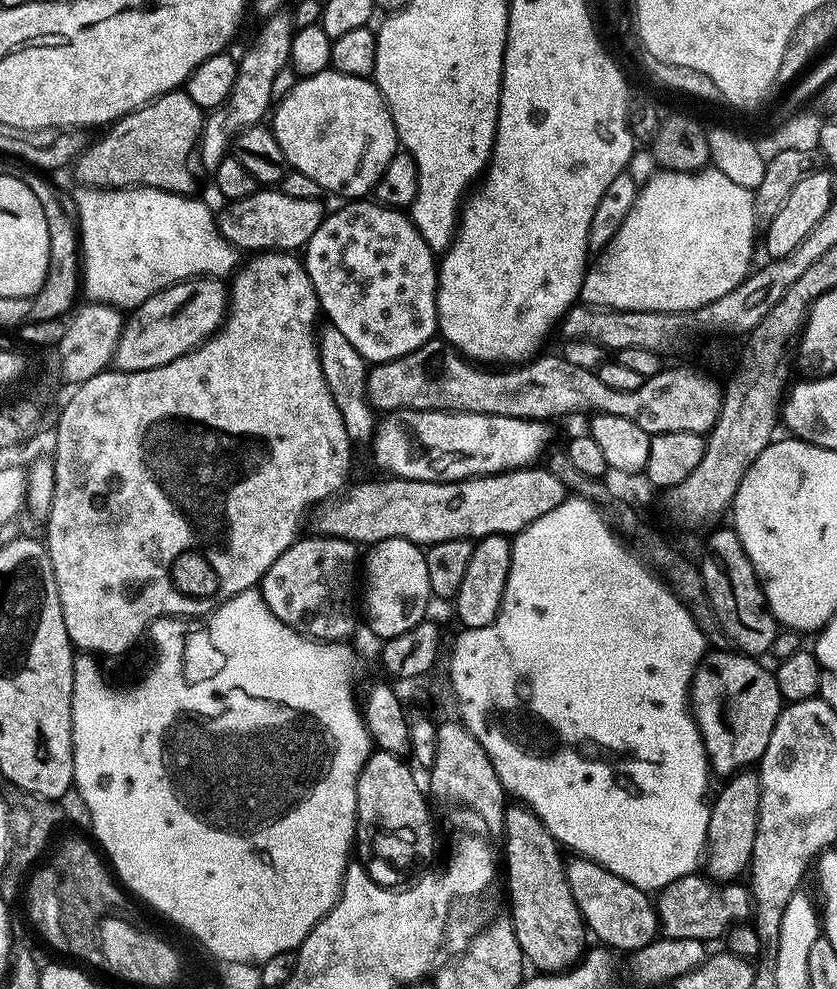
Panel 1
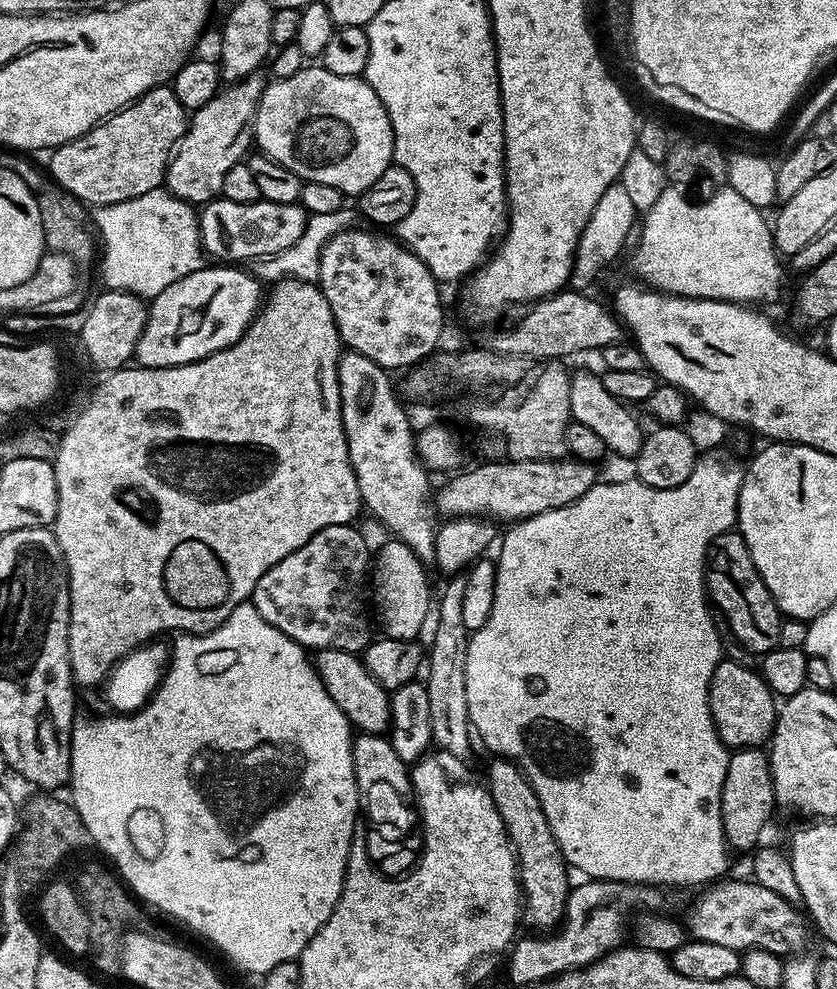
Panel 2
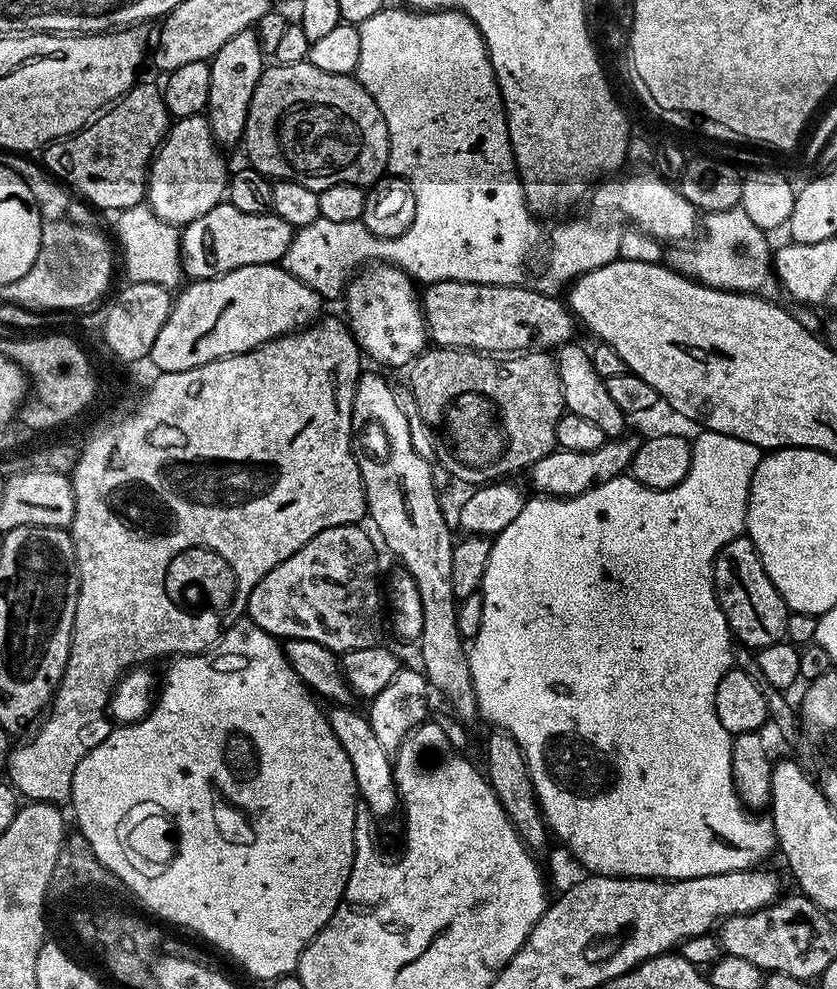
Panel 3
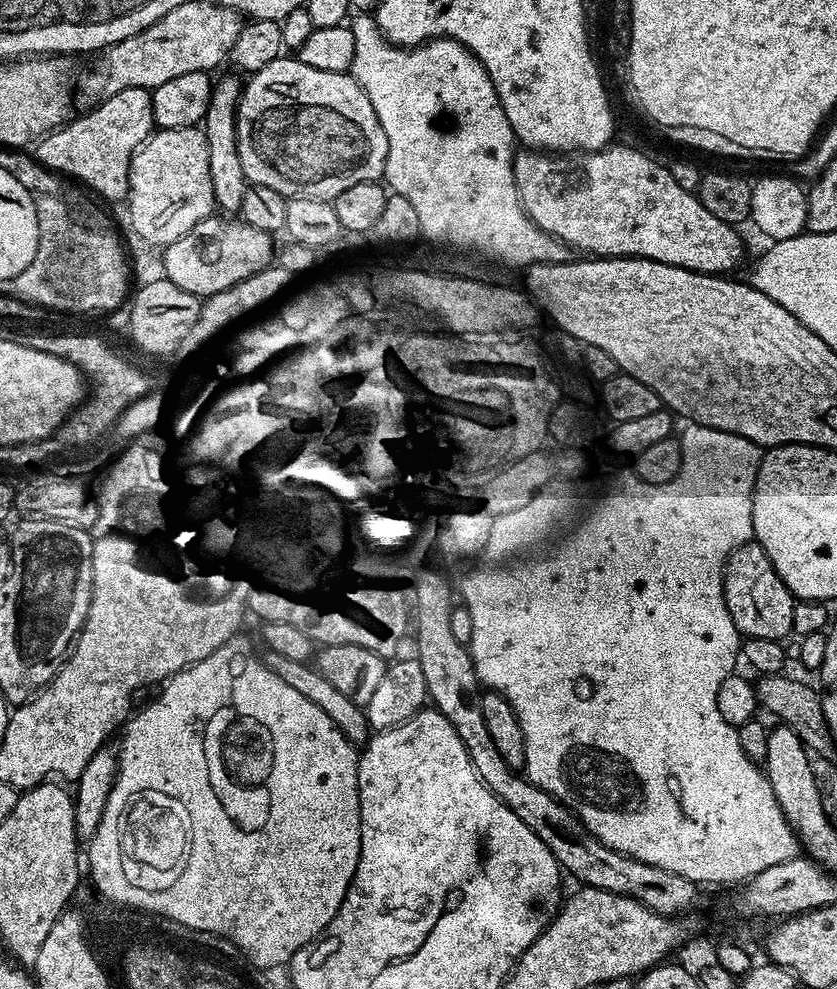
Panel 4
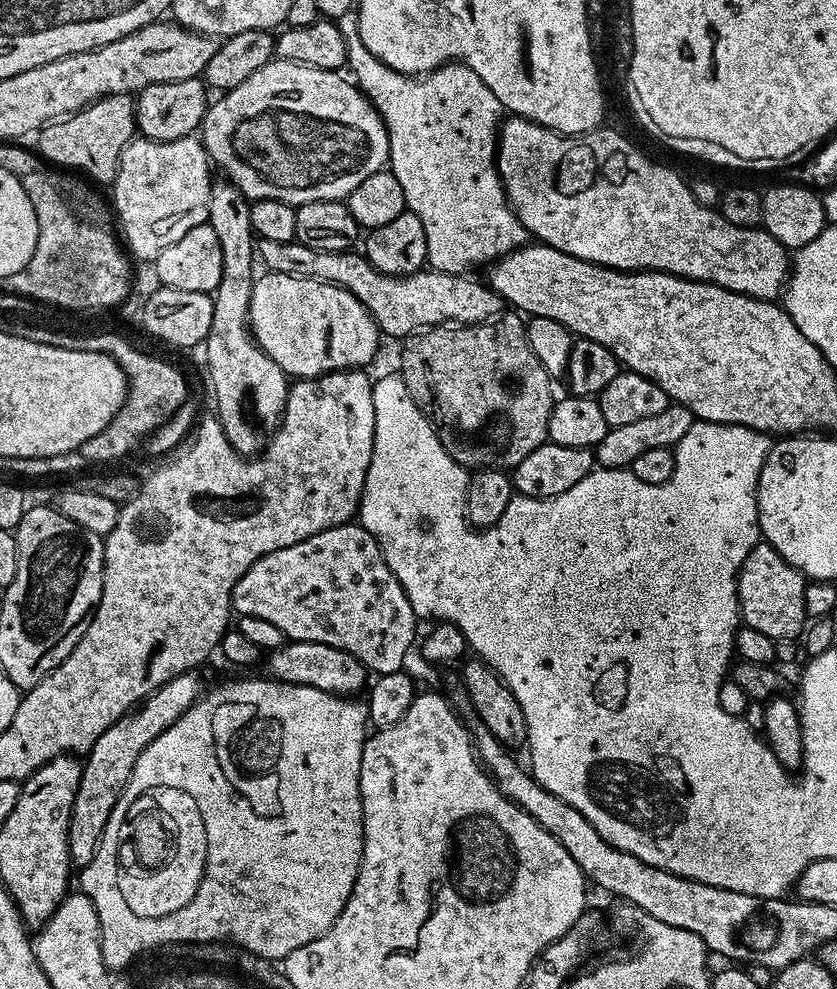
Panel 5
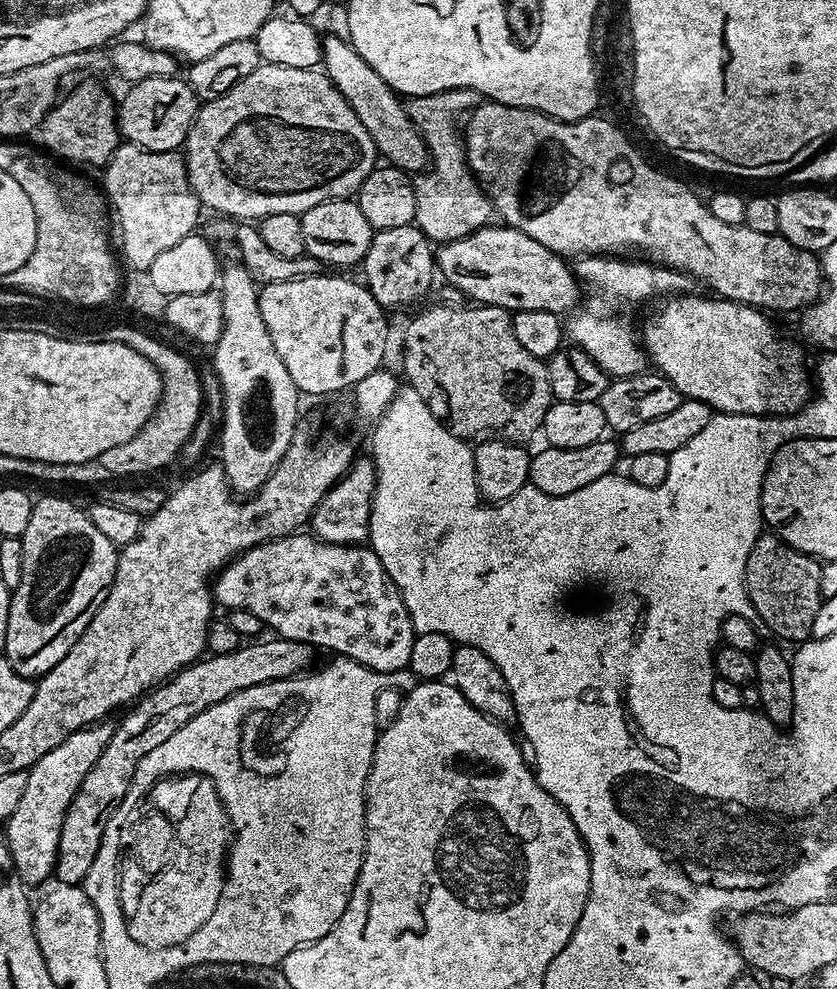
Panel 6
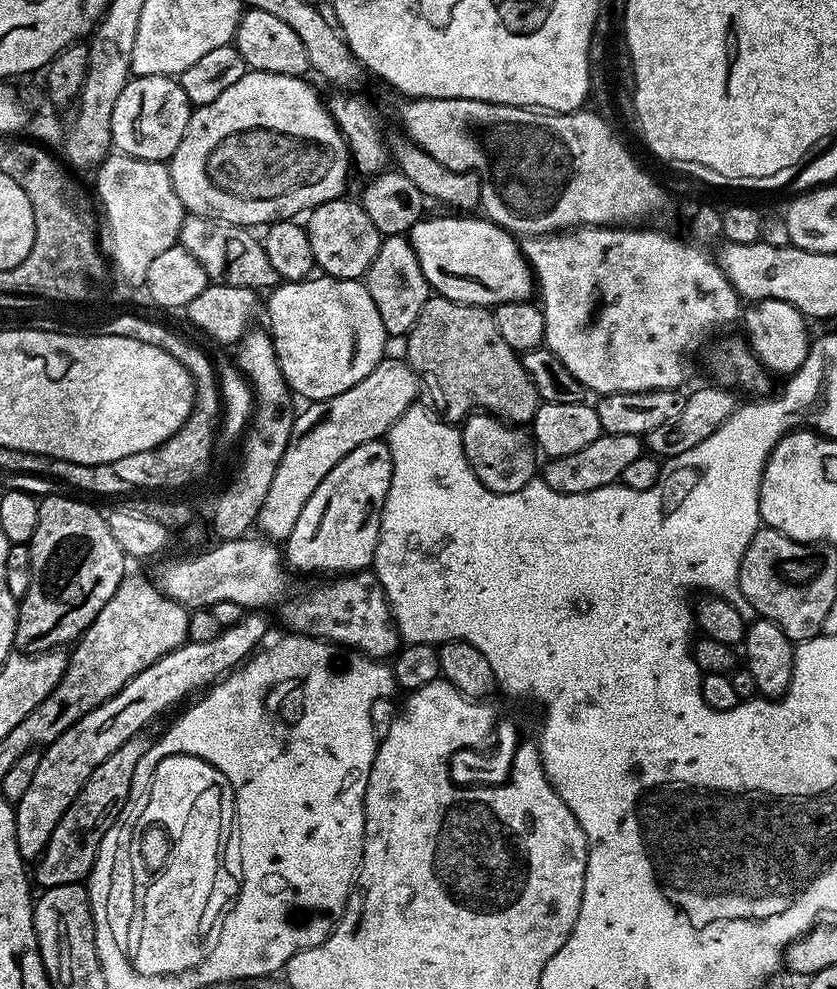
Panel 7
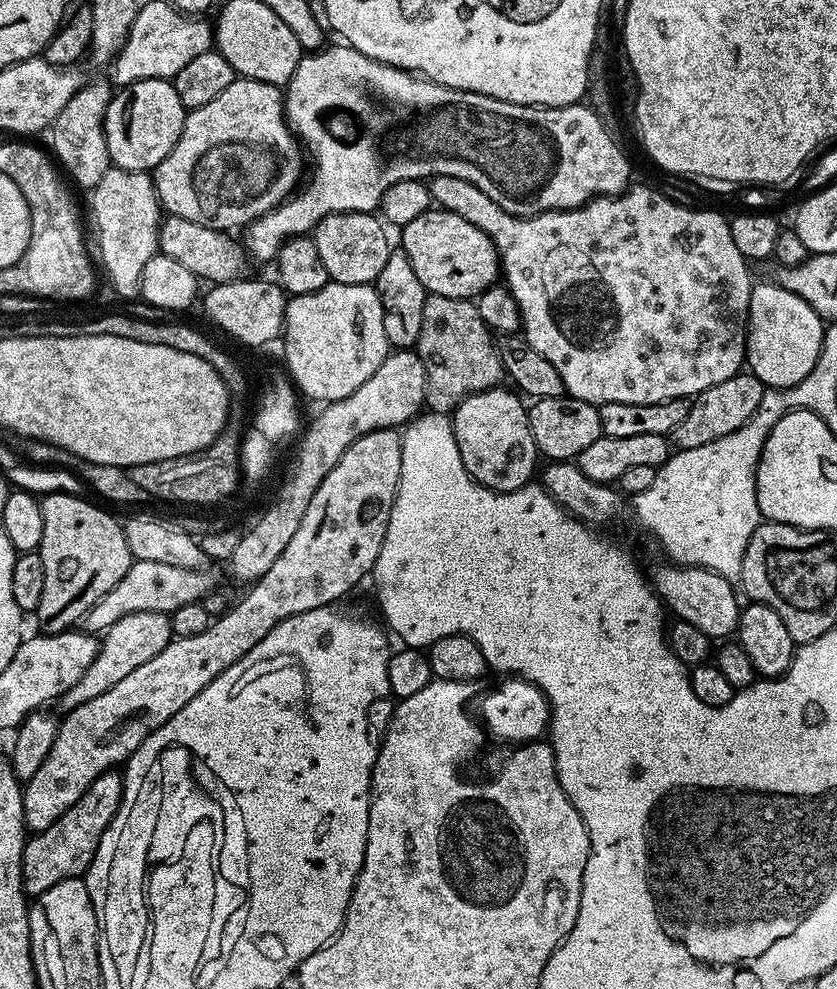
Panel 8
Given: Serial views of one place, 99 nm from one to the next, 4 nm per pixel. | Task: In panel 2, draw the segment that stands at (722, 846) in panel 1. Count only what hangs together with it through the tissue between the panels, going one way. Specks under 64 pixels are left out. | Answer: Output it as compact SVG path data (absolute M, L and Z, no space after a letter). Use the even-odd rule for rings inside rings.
M759 747L737 748L729 755L726 766L726 778L722 782L722 798L720 799L720 817L724 827L724 837L728 839L729 849L755 849L761 843L760 835L778 805L772 771L768 765L768 757Z

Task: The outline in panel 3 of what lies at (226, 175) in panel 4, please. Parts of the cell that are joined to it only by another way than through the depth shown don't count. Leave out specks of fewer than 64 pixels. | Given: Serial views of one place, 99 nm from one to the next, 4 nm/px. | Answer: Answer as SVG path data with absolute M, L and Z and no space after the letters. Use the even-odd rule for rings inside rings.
M247 28L240 34L234 34L222 50L214 53L210 61L210 98L206 115L216 143L239 145L244 139L244 127L250 110L250 102L254 98L254 90L258 90L258 82L266 67L266 53L260 45L253 29Z

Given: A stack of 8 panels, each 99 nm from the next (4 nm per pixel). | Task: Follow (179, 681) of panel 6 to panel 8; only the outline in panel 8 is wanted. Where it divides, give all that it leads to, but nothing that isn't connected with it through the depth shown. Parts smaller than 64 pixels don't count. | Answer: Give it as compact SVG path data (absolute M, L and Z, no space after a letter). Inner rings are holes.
M109 770L103 772L54 822L54 826L46 826L46 830L29 835L24 841L24 853L22 854L22 882L24 891L29 897L40 896L50 886L58 886L58 882L66 882L83 877L87 873L90 862L94 862L94 850L98 850L98 842L102 838L102 830L110 826L114 814L118 814L118 806L122 800L122 794L126 787L126 780L119 771Z

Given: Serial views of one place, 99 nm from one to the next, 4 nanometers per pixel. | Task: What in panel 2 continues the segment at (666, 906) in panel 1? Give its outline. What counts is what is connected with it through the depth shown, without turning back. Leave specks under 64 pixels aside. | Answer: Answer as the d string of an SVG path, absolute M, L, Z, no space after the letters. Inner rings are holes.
M721 879L704 892L688 908L686 927L691 939L714 942L717 946L730 946L741 954L750 948L761 948L781 958L800 954L808 940L810 924L805 913L795 903L780 897L774 890L747 880Z

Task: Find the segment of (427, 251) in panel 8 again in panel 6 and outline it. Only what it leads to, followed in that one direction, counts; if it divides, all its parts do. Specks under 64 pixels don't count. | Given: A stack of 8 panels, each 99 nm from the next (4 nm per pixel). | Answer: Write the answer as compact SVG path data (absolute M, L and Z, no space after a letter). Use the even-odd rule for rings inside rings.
M496 227L480 228L477 232L471 232L469 236L460 236L457 240L441 243L435 249L436 270L441 277L444 275L446 283L453 284L462 295L469 296L472 299L469 301L477 305L492 304L495 308L506 308L511 313L546 310L564 314L581 303L581 281L565 257L551 252L549 248L542 246L542 242L534 242L534 238L522 234L517 228Z

